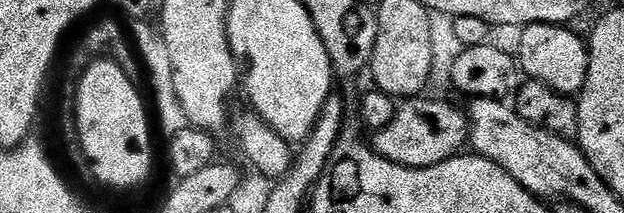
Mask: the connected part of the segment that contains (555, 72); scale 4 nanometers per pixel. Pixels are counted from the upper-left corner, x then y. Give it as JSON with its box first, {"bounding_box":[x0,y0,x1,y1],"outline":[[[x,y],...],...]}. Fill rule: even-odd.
{"bounding_box":[518,23,588,97],"outline":[[[555,23],[528,24],[519,32],[518,66],[531,82],[541,83],[559,95],[576,97],[586,85],[588,45],[583,38],[580,40],[574,32],[568,30],[572,29]]]}

